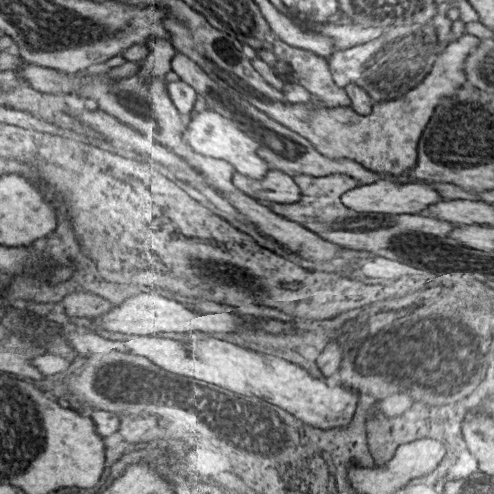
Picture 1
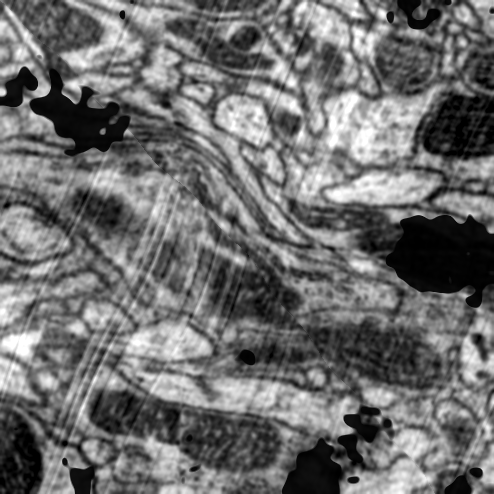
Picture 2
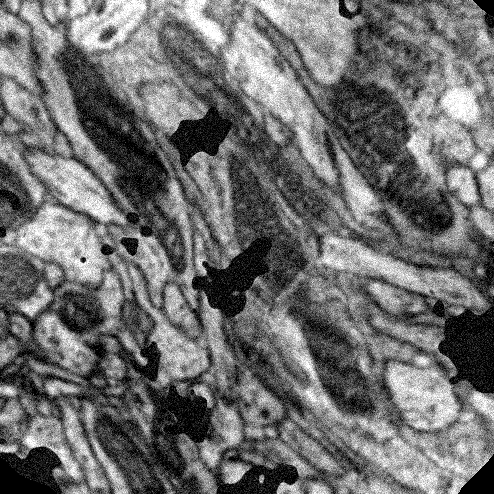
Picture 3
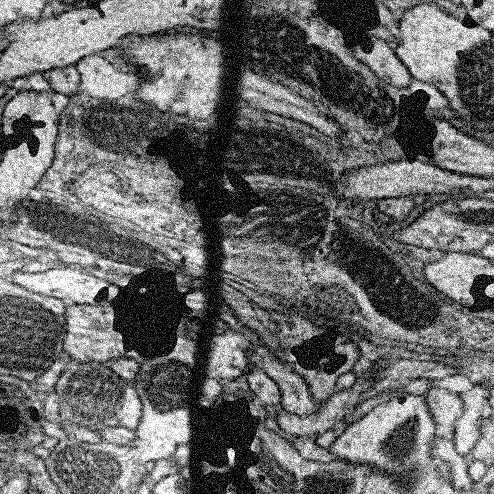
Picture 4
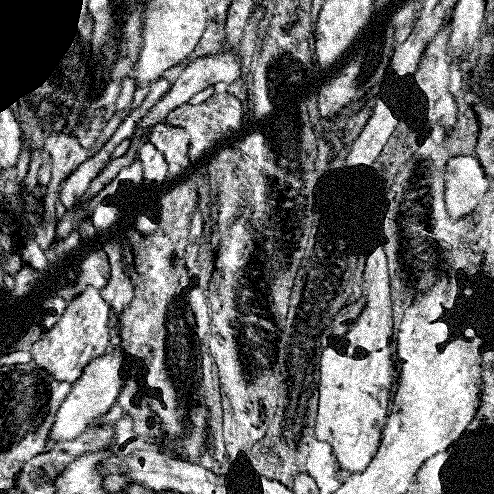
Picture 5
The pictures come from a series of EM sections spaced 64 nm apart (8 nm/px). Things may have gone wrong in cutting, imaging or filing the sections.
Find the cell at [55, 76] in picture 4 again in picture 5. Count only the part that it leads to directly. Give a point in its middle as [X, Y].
[305, 489]

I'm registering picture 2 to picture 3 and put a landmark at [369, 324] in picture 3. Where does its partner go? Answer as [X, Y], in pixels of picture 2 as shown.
[103, 275]

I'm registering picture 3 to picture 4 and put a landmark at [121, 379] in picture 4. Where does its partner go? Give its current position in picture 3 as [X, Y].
[45, 275]

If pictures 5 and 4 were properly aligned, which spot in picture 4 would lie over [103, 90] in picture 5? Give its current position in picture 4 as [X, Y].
[317, 481]

